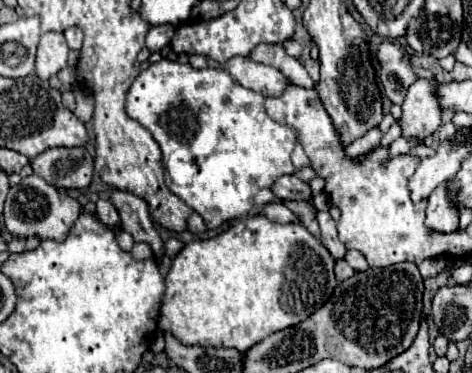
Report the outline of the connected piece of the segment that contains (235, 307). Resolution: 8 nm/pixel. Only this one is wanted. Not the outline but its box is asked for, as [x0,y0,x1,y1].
[158,215,336,351]

